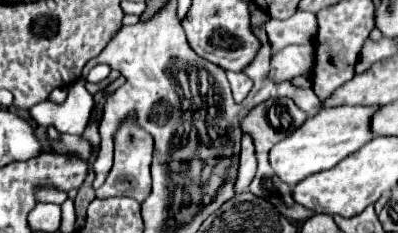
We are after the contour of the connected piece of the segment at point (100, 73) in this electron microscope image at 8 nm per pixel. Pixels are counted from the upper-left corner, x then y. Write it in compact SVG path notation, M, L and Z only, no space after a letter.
M97 65L97 67L93 67L91 71L89 71L89 75L85 77L89 83L99 83L99 81L103 81L107 75L109 75L109 67L107 65Z

